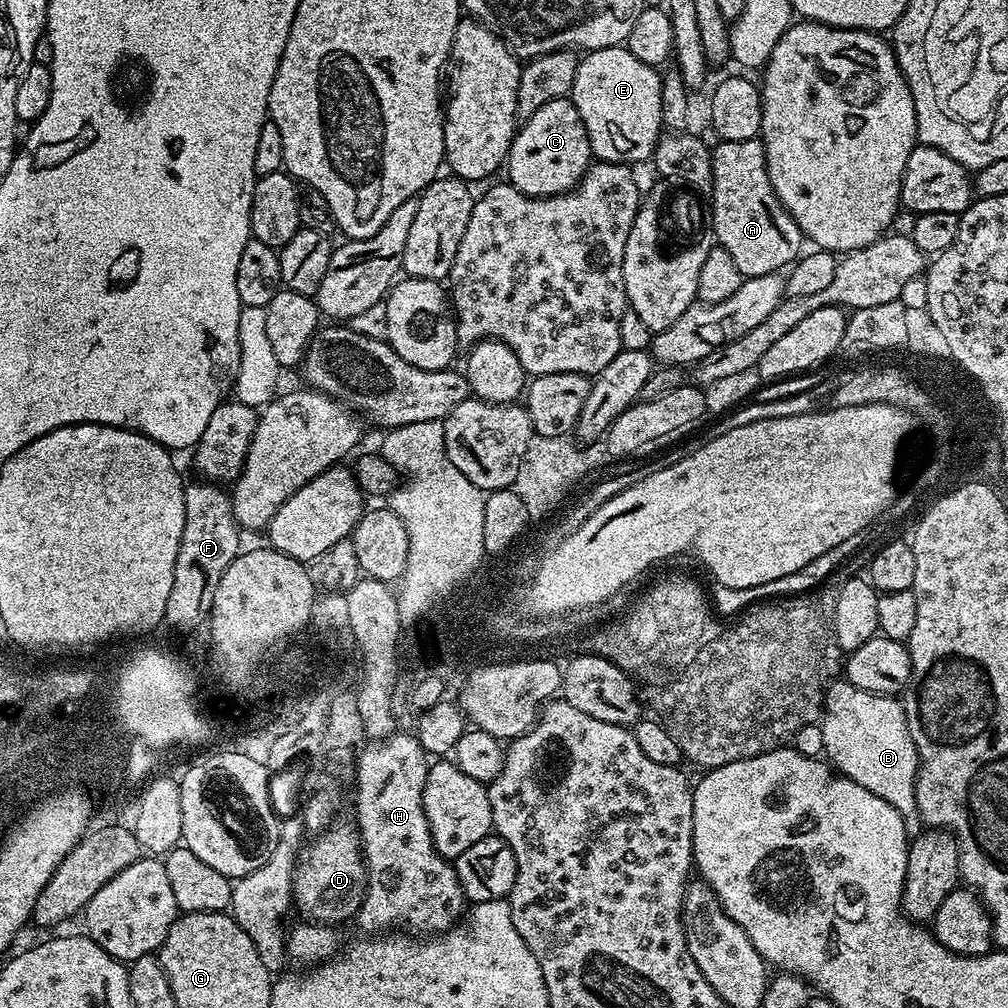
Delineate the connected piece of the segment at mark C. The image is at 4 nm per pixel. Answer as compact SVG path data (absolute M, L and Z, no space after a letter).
M561 98L546 102L532 118L519 125L508 151L507 179L527 196L557 196L571 192L593 160L586 126L578 110L571 99Z

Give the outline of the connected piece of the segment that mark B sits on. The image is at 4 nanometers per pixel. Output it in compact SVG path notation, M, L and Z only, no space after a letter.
M833 682L824 693L819 728L824 743L823 755L835 771L849 776L858 786L866 786L870 794L878 794L878 798L890 802L890 806L902 814L910 830L921 827L916 805L916 772L920 759L914 738L910 738L904 705L899 699L858 690L847 682Z

